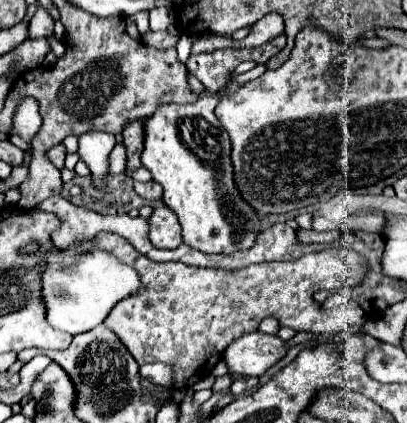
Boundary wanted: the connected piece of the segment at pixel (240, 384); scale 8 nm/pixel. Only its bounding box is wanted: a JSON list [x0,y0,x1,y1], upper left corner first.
[231,378,259,396]

